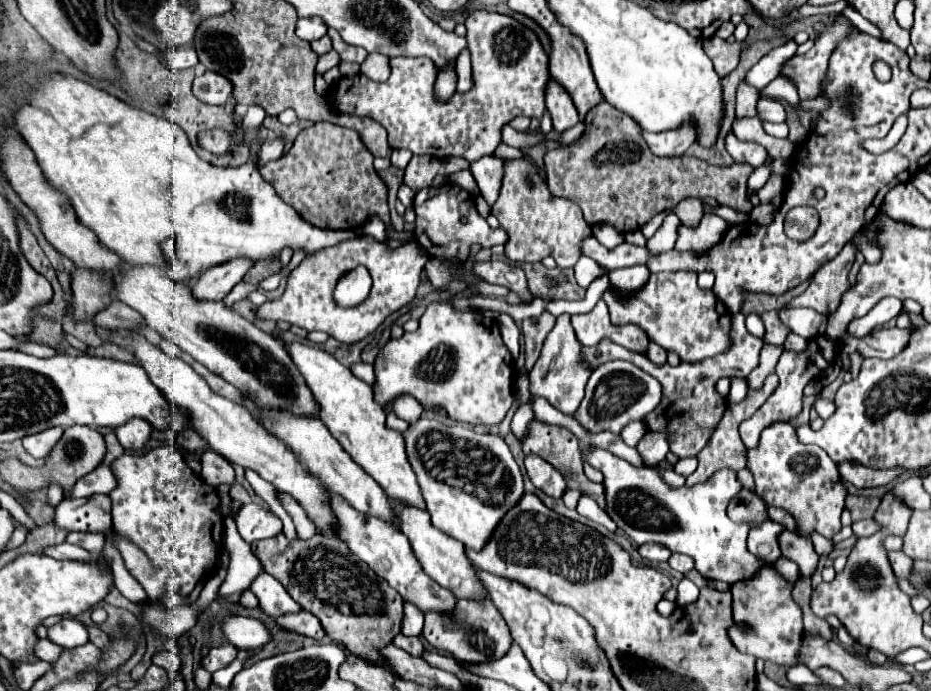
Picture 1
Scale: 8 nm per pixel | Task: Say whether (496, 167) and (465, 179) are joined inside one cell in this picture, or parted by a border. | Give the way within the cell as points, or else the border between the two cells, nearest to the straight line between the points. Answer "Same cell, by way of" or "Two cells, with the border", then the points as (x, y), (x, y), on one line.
Two cells, with the border (470, 170), (473, 174), (473, 177), (475, 178), (475, 181), (477, 182), (477, 185), (479, 186), (480, 194)

